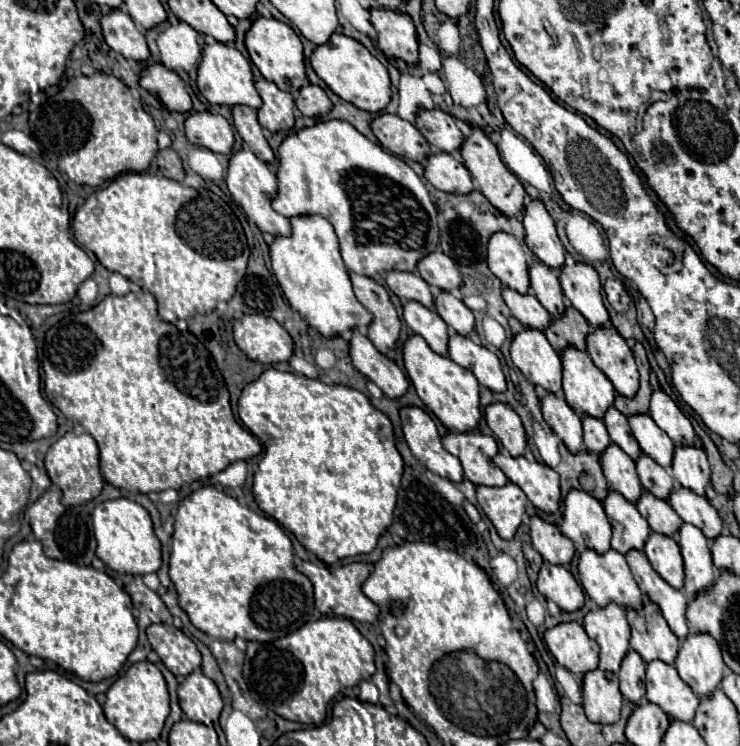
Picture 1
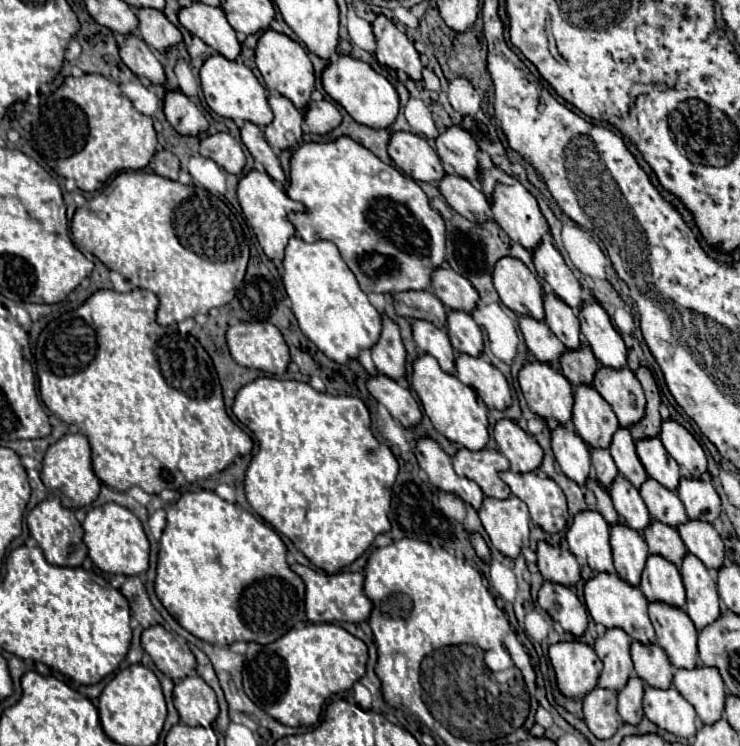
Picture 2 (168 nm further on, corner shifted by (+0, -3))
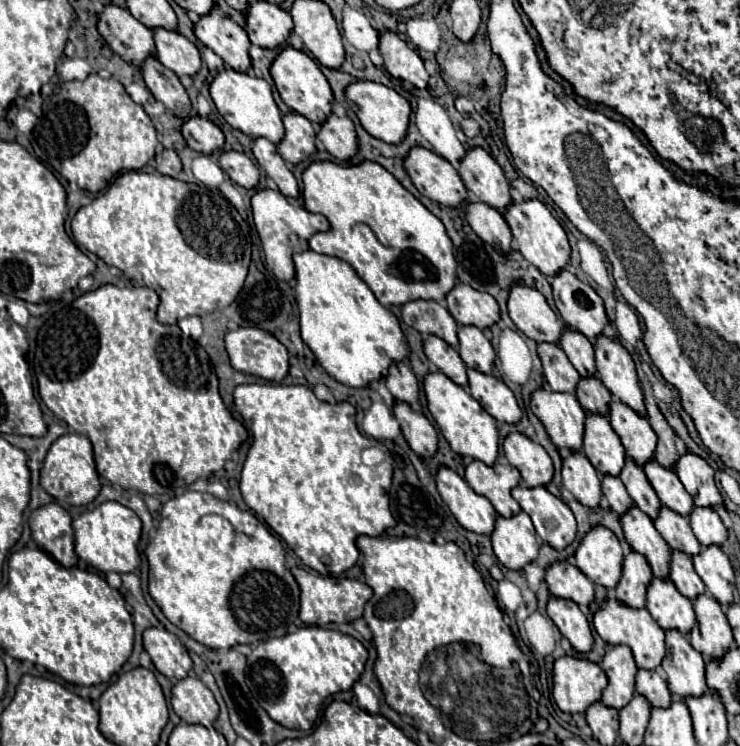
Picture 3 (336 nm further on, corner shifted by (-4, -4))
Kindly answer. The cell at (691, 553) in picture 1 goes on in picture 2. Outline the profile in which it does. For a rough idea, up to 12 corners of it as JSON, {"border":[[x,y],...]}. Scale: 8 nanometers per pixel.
{"border":[[692,553],[680,573],[694,627],[720,615],[716,579]]}

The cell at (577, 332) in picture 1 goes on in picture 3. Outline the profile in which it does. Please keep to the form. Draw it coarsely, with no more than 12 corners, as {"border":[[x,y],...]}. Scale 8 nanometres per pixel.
{"border":[[582,376],[576,398],[586,412],[608,412],[612,400],[604,382]]}

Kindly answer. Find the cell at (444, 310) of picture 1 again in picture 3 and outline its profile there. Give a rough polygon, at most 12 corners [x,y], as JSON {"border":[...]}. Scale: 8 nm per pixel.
{"border":[[460,326],[458,354],[488,374],[496,352],[476,326]]}

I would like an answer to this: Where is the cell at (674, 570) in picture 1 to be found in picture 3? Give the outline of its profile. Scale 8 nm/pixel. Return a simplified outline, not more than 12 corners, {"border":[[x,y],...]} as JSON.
{"border":[[652,578],[646,608],[662,630],[688,634],[692,600],[668,578]]}

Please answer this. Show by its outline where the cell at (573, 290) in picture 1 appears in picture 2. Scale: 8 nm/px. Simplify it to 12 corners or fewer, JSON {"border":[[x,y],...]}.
{"border":[[600,303],[578,311],[602,367],[628,367],[626,345]]}

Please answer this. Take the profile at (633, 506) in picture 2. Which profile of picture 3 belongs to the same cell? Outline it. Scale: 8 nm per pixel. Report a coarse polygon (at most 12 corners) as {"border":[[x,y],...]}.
{"border":[[636,504],[620,516],[632,550],[668,578],[670,546]]}

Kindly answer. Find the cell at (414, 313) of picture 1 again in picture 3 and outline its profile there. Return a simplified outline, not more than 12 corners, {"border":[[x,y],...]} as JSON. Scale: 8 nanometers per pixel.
{"border":[[430,334],[424,354],[452,382],[466,388],[466,364],[442,338]]}

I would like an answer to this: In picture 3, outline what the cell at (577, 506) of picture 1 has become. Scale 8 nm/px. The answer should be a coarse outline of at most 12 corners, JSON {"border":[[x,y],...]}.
{"border":[[596,524],[576,550],[576,566],[596,584],[614,588],[624,552]]}

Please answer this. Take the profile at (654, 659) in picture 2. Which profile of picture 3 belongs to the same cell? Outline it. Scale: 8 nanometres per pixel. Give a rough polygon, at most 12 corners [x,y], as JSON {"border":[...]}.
{"border":[[660,670],[636,674],[636,692],[652,706],[672,702],[666,678]]}

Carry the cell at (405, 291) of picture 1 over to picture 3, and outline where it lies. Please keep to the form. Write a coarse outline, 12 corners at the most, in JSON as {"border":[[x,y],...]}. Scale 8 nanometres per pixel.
{"border":[[410,300],[404,324],[458,348],[458,324],[440,302]]}

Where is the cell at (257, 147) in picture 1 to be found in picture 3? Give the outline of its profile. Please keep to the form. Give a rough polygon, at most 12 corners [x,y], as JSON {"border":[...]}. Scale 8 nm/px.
{"border":[[266,138],[252,144],[260,168],[284,196],[298,196],[298,182],[276,146]]}

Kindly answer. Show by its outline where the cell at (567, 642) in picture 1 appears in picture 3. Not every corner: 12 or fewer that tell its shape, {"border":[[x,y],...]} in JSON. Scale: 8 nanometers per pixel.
{"border":[[586,658],[554,662],[554,700],[584,712],[608,678]]}

